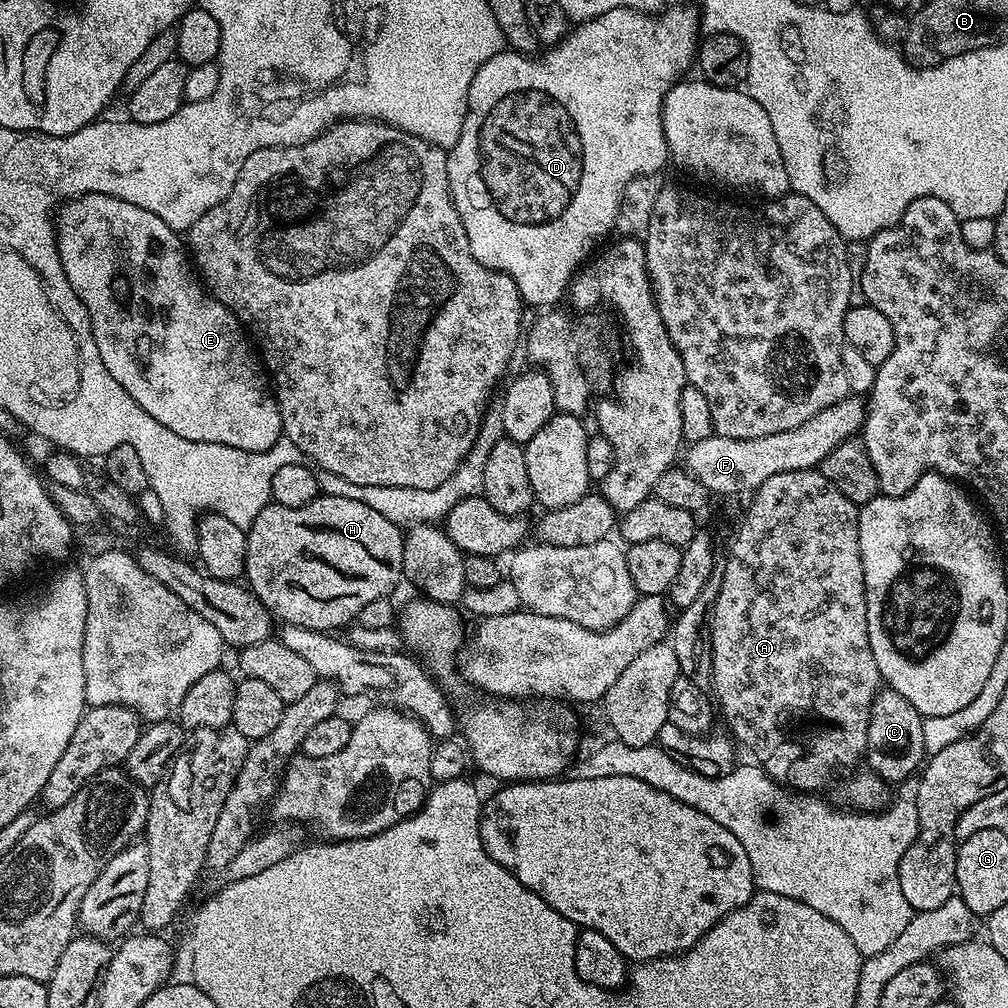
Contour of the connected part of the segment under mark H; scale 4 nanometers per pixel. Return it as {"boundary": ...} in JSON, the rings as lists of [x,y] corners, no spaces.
{"boundary":[[[327,494],[317,495],[315,500],[311,500],[306,506],[301,508],[287,508],[281,504],[272,502],[267,508],[261,510],[258,518],[253,522],[252,527],[247,529],[248,545],[246,546],[246,562],[244,563],[244,576],[247,587],[252,595],[258,597],[263,602],[264,607],[272,613],[273,617],[279,618],[284,624],[297,624],[303,628],[309,628],[315,632],[331,633],[332,628],[340,628],[343,624],[351,625],[359,617],[362,606],[369,602],[374,602],[374,598],[383,596],[391,597],[392,591],[396,588],[396,583],[402,580],[403,570],[403,546],[404,537],[401,527],[390,518],[378,514],[366,502],[355,500],[349,496],[330,496]]]}

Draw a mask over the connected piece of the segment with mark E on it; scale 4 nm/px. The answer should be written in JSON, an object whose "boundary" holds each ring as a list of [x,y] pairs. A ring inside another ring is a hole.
{"boundary":[[[86,192],[82,196],[73,196],[67,202],[61,203],[54,216],[54,227],[56,229],[56,249],[62,262],[61,269],[70,282],[76,297],[86,306],[88,317],[92,323],[94,342],[98,342],[98,354],[108,373],[128,391],[130,398],[134,398],[134,402],[138,402],[138,406],[142,406],[142,410],[146,410],[146,414],[150,414],[158,422],[162,422],[162,426],[174,430],[174,434],[178,434],[182,438],[225,444],[247,452],[264,452],[281,439],[280,409],[277,408],[275,399],[270,395],[270,384],[266,379],[265,369],[262,367],[249,337],[242,331],[241,325],[233,316],[232,311],[219,304],[216,297],[205,291],[199,283],[197,283],[198,285],[192,284],[191,278],[188,277],[188,268],[184,265],[184,252],[180,249],[180,240],[176,237],[179,236],[177,229],[166,226],[166,222],[162,222],[162,218],[158,218],[158,214],[154,214],[142,206],[120,200],[117,196],[107,196],[101,192]]]}

